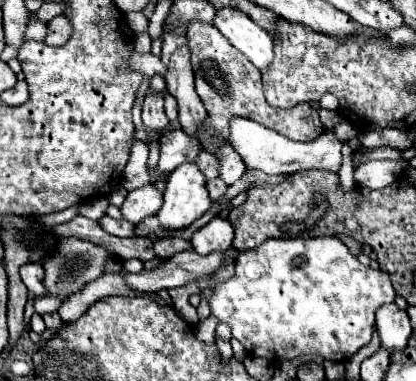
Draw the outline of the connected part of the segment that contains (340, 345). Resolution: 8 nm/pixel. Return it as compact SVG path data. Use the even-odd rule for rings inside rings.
M270 238L254 250L246 250L236 260L236 274L218 284L210 308L212 314L232 328L232 336L252 354L272 364L292 360L302 354L318 354L324 360L346 362L372 338L374 312L382 304L394 302L390 276L382 270L364 266L354 258L340 238L280 240Z

